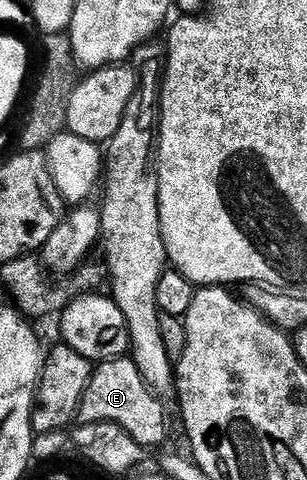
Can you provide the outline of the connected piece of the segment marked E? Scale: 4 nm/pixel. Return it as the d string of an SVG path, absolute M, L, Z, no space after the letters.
M131 358L105 360L95 365L92 381L82 398L79 419L85 424L119 424L124 432L152 450L155 444L162 443L168 436L168 412L156 396L159 395L148 387Z

